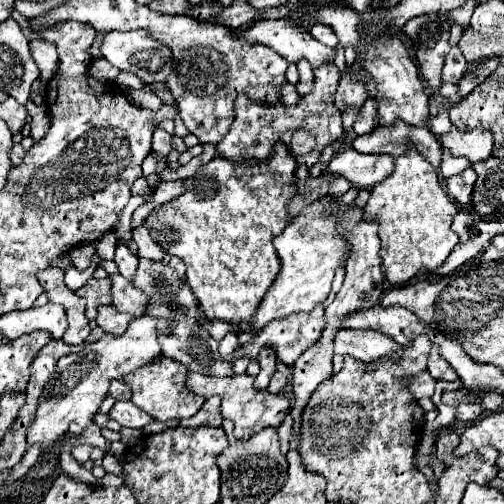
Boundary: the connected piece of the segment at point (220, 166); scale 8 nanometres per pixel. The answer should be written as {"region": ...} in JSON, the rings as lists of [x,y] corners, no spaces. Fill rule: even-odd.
{"region":[[[282,142],[274,146],[270,160],[232,162],[214,158],[184,180],[184,194],[162,204],[146,218],[156,244],[170,256],[184,260],[186,282],[208,320],[218,318],[234,324],[244,320],[250,324],[280,270],[272,236],[280,234],[290,222],[286,204],[296,194],[290,184],[296,160]]]}

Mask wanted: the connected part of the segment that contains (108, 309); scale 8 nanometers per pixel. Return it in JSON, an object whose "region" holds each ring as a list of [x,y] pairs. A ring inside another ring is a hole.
{"region":[[[100,306],[98,310],[98,326],[108,332],[108,334],[114,334],[114,336],[122,336],[126,332],[126,326],[130,324],[132,320],[132,314],[122,314],[118,312],[114,306]]]}

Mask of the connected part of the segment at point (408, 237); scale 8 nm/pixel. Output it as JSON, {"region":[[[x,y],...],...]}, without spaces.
{"region":[[[410,144],[408,150],[394,160],[394,172],[388,178],[384,178],[384,182],[378,182],[376,186],[372,186],[370,198],[366,204],[366,214],[364,214],[364,220],[376,220],[380,224],[380,232],[378,232],[380,256],[382,256],[382,264],[384,264],[384,274],[390,284],[402,286],[402,284],[410,282],[412,278],[416,278],[420,274],[420,270],[424,270],[424,268],[434,270],[448,258],[448,254],[458,244],[458,236],[450,228],[456,212],[458,212],[458,208],[452,202],[452,198],[448,196],[448,192],[444,190],[436,170]]]}

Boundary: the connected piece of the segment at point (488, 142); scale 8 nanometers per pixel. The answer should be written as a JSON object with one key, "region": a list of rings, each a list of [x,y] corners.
{"region":[[[452,126],[450,132],[440,134],[440,144],[452,154],[468,158],[470,162],[490,158],[494,150],[494,140],[488,130],[462,132],[462,130],[456,130],[456,126]]]}

